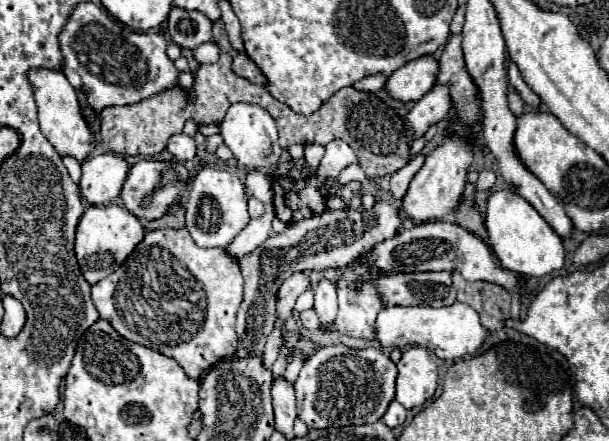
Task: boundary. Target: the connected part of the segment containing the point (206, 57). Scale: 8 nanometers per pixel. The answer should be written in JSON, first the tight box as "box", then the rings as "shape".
{"box":[193,42,219,64],"shape":[[[205,42],[205,44],[199,44],[199,46],[193,50],[193,56],[195,56],[195,60],[201,62],[201,64],[215,62],[217,56],[219,56],[219,48],[217,48],[217,44],[213,44],[213,42]]]}

